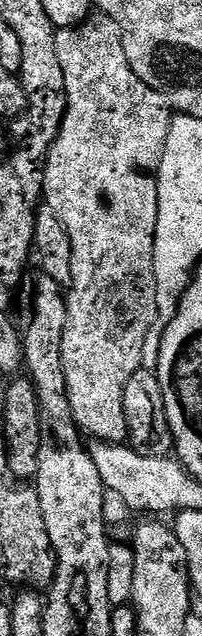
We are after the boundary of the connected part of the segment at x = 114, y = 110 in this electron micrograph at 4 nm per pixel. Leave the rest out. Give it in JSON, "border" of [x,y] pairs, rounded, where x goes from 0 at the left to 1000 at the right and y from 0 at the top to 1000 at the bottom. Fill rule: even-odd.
{"border":[[[510,25],[441,27],[436,33],[347,47],[282,46],[277,74],[287,75],[287,101],[307,101],[307,113],[327,119],[327,145],[337,146],[337,168],[327,182],[307,189],[307,201],[238,236],[238,256],[218,266],[213,316],[287,340],[317,355],[342,377],[356,381],[356,414],[347,415],[351,443],[327,451],[327,522],[307,522],[307,572],[317,574],[317,597],[327,616],[347,626],[347,642],[381,670],[421,684],[460,682],[460,690],[594,698],[634,684],[624,657],[614,654],[614,618],[624,604],[663,585],[683,585],[718,574],[723,552],[743,536],[733,524],[777,517],[782,465],[762,447],[762,371],[782,352],[782,296],[792,294],[792,259],[802,239],[822,233],[822,214],[851,200],[856,175],[802,149],[748,142],[644,107],[644,94],[624,94],[624,82],[604,75],[604,50],[564,31]]]}

